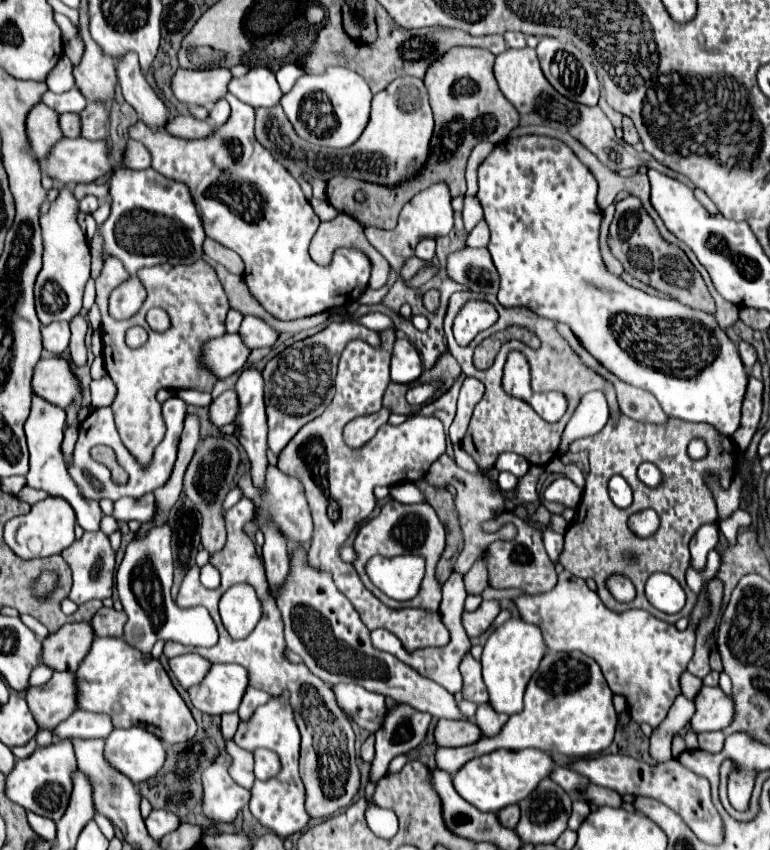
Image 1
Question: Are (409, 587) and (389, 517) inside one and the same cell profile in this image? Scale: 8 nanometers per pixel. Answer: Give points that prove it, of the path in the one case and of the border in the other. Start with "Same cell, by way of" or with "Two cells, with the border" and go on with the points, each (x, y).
Two cells, with the border (372, 558), (377, 555), (394, 557), (402, 554), (424, 556), (426, 559), (425, 576), (420, 593), (415, 598), (412, 598), (412, 600), (408, 600)

